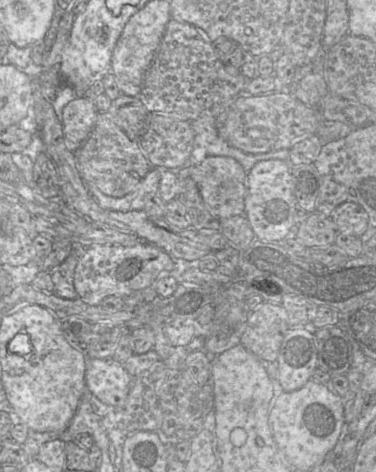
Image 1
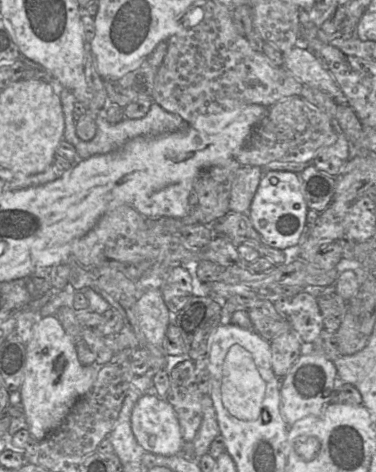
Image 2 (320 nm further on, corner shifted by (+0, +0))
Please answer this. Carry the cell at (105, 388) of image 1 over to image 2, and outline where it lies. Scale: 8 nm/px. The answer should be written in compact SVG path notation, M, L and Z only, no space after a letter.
M146 393L135 404L131 427L138 443L147 452L174 456L184 445L175 410L165 398Z

